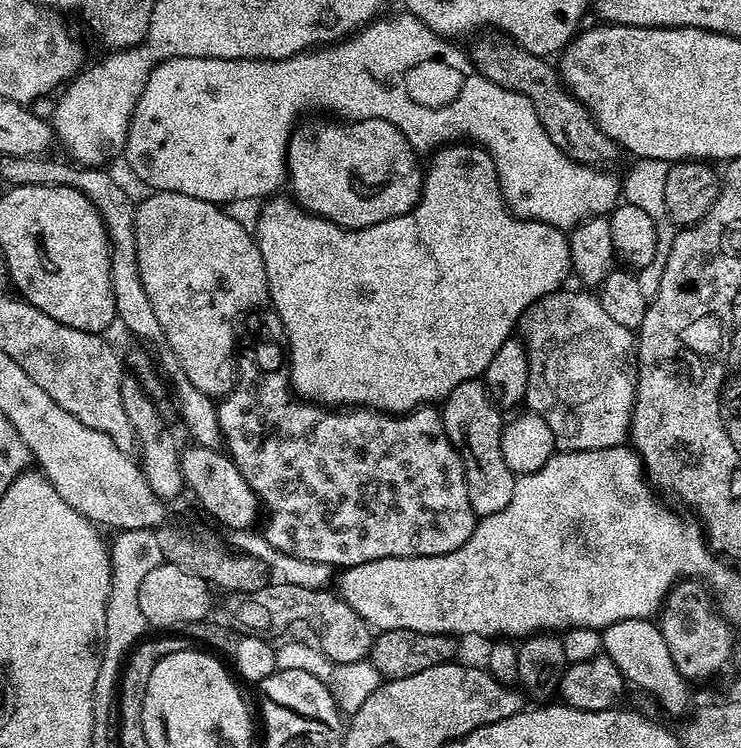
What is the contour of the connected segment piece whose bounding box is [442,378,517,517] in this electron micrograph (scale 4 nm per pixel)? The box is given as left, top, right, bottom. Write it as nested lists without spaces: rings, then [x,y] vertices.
[[[483,379],[467,380],[454,386],[454,390],[450,390],[450,394],[445,396],[442,401],[442,415],[446,434],[462,458],[466,486],[470,494],[470,506],[476,512],[477,517],[498,514],[498,510],[503,510],[506,502],[510,502],[510,497],[514,494],[514,482],[517,474],[507,468],[506,461],[502,456],[502,434],[506,420],[505,417],[500,417],[503,416],[501,409],[493,403]]]

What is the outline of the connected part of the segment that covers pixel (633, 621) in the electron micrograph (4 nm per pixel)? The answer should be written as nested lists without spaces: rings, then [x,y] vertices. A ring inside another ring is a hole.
[[[630,618],[622,622],[614,622],[603,629],[603,655],[618,666],[625,681],[644,692],[650,692],[654,699],[672,716],[683,717],[692,704],[693,685],[678,670],[674,658],[670,658],[670,646],[666,646],[666,638],[662,638],[659,623],[651,619]]]

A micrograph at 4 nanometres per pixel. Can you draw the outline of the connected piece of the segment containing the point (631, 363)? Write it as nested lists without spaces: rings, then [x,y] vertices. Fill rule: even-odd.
[[[568,291],[551,292],[549,296],[543,296],[537,304],[531,304],[522,317],[522,332],[524,328],[522,339],[525,348],[528,349],[528,365],[530,366],[526,404],[533,413],[541,413],[546,417],[556,437],[556,448],[559,451],[581,452],[582,450],[594,450],[595,448],[613,448],[615,444],[624,444],[630,436],[632,407],[636,401],[636,345],[638,340],[633,329],[621,326],[618,322],[613,322],[610,314],[606,314],[606,310],[602,310],[600,301],[595,295],[587,296],[584,292]]]

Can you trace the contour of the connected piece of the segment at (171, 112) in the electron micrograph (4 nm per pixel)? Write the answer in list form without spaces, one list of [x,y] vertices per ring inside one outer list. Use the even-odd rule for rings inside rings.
[[[407,10],[400,11],[401,13],[390,19],[384,20],[385,18],[377,19],[375,22],[368,25],[367,28],[335,43],[327,46],[321,46],[318,48],[313,48],[306,52],[301,52],[300,55],[292,57],[291,60],[223,60],[222,58],[190,58],[189,56],[176,56],[173,60],[163,60],[162,63],[157,64],[156,69],[148,75],[148,81],[146,82],[146,86],[142,90],[142,94],[138,98],[138,102],[136,103],[136,109],[134,110],[134,114],[132,115],[132,121],[130,122],[130,126],[128,127],[128,137],[126,138],[126,146],[124,147],[124,151],[122,153],[123,159],[128,159],[128,164],[132,167],[132,172],[137,176],[138,179],[141,180],[144,184],[149,184],[149,189],[155,190],[157,192],[177,192],[178,194],[190,194],[190,198],[202,198],[202,202],[210,202],[211,204],[218,204],[221,206],[232,206],[228,204],[232,204],[235,200],[260,200],[263,201],[265,198],[271,197],[273,194],[279,193],[281,191],[282,185],[286,180],[286,165],[288,162],[288,139],[291,138],[292,133],[294,131],[294,119],[292,120],[292,92],[297,96],[298,99],[301,100],[302,103],[305,104],[308,108],[329,108],[332,112],[337,112],[337,117],[343,118],[345,121],[351,122],[354,120],[381,120],[382,122],[390,122],[394,126],[398,126],[398,130],[402,130],[402,134],[408,139],[410,142],[410,146],[417,150],[423,150],[423,148],[429,148],[429,150],[435,149],[437,146],[443,146],[445,144],[451,144],[453,142],[471,142],[481,148],[484,149],[485,152],[490,154],[490,158],[494,162],[494,166],[496,167],[496,173],[498,174],[498,178],[500,179],[500,189],[502,190],[502,194],[504,195],[504,203],[508,205],[508,208],[511,210],[512,215],[519,216],[522,220],[537,220],[538,222],[542,222],[543,224],[549,224],[550,226],[554,226],[555,228],[559,228],[561,230],[571,230],[576,227],[576,225],[582,223],[583,220],[587,220],[589,216],[593,214],[608,214],[611,213],[611,208],[615,206],[616,203],[621,203],[622,200],[622,180],[619,175],[615,176],[614,173],[608,172],[612,170],[605,170],[600,166],[593,166],[590,164],[580,164],[577,160],[571,160],[569,156],[566,155],[562,150],[558,150],[558,146],[554,146],[554,142],[550,138],[550,134],[546,134],[546,130],[542,126],[542,122],[538,118],[538,114],[534,110],[534,106],[532,105],[532,100],[530,98],[526,98],[522,94],[518,94],[514,90],[508,90],[503,88],[502,86],[498,86],[494,82],[490,82],[490,78],[486,78],[482,75],[481,72],[477,72],[475,64],[472,63],[471,59],[467,55],[464,56],[459,52],[458,49],[455,48],[453,41],[451,39],[439,36],[436,32],[431,32],[431,30],[424,25],[424,23],[417,18],[414,13],[409,12]]]

